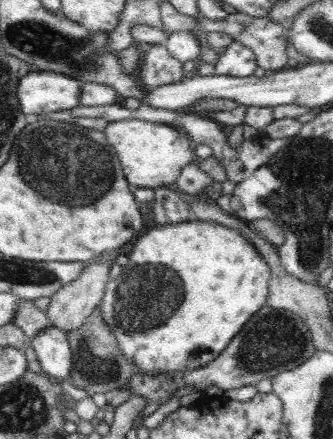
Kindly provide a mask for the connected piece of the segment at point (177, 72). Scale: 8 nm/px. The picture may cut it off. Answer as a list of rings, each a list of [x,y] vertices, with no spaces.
[[[155,44],[141,46],[141,56],[137,80],[146,89],[173,85],[188,76],[183,72],[183,62],[171,57],[166,46]]]

